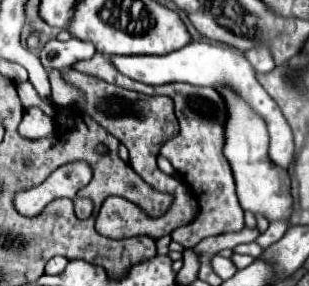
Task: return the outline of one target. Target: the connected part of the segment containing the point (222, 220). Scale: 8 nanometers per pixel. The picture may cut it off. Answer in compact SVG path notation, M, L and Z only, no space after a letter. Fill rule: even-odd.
M95 54L91 60L77 62L73 68L83 74L89 74L93 78L99 78L109 84L117 84L121 88L135 90L141 94L169 94L171 100L175 102L175 116L179 120L179 134L163 144L161 154L173 164L175 172L181 176L181 180L185 182L185 186L189 188L191 196L197 200L199 210L201 210L201 216L197 216L193 222L173 230L171 238L175 242L179 242L183 248L191 248L207 236L235 232L245 226L243 224L243 210L241 210L237 194L235 194L233 172L221 152L223 150L223 124L227 120L225 102L213 88L191 86L191 84L183 84L183 82L163 84L163 86L147 86L141 82L131 82L131 78L119 74L113 68L113 64L109 62L109 56L105 56L105 54Z

